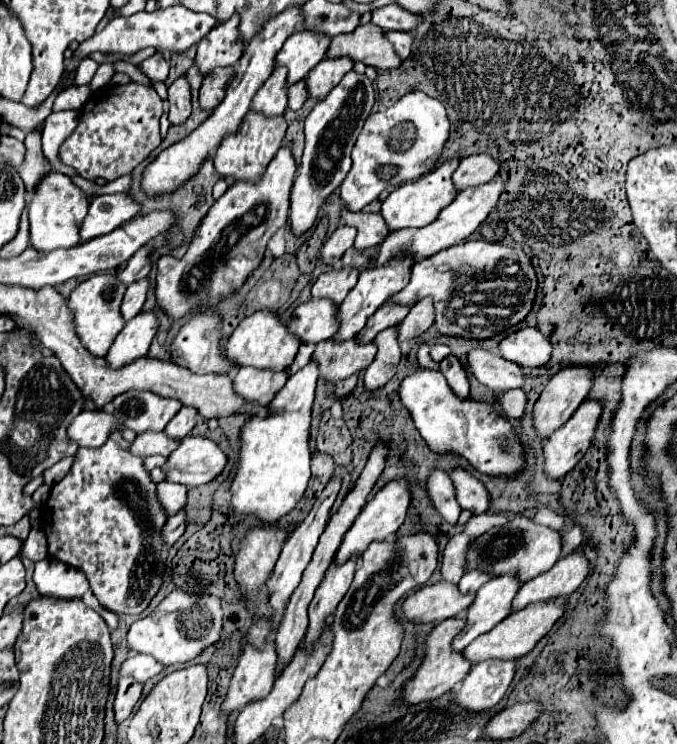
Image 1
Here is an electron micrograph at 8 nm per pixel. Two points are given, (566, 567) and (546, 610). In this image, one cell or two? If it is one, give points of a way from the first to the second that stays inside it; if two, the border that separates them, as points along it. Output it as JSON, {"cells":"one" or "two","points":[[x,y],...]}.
{"cells":"two","points":[[513,612],[519,611],[520,609],[524,609],[526,605],[536,604],[538,601],[559,600],[559,598],[567,598]]}

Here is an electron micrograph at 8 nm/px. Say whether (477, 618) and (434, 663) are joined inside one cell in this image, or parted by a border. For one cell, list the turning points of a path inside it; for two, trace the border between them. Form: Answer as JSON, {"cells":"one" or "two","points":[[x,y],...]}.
{"cells":"two","points":[[463,651],[456,651],[452,647],[452,643],[466,626],[467,619],[464,615]]}

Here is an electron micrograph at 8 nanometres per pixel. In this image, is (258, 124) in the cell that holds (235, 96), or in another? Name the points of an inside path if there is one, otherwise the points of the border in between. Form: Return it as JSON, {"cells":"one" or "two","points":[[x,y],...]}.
{"cells":"two","points":[[210,159],[224,140],[224,137],[227,134],[236,133],[246,113],[251,108]]}

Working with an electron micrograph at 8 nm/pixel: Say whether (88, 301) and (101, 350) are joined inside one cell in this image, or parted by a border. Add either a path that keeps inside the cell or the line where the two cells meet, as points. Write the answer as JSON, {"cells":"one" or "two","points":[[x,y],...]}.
{"cells":"one","points":[[87,321]]}

